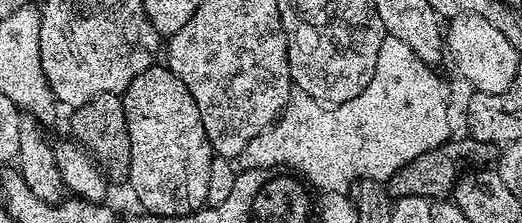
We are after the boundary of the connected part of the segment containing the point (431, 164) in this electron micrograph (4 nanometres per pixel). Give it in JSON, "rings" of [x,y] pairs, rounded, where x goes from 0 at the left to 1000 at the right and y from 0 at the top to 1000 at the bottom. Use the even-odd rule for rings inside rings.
{"rings":[[[864,614],[852,641],[835,650],[835,668],[820,668],[820,686],[805,686],[805,704],[780,713],[774,744],[751,776],[751,794],[738,807],[736,825],[753,897],[766,883],[812,883],[826,901],[847,901],[868,879],[870,834],[891,771],[944,735],[948,713],[948,646],[921,641],[898,614],[887,614],[885,628]]]}

